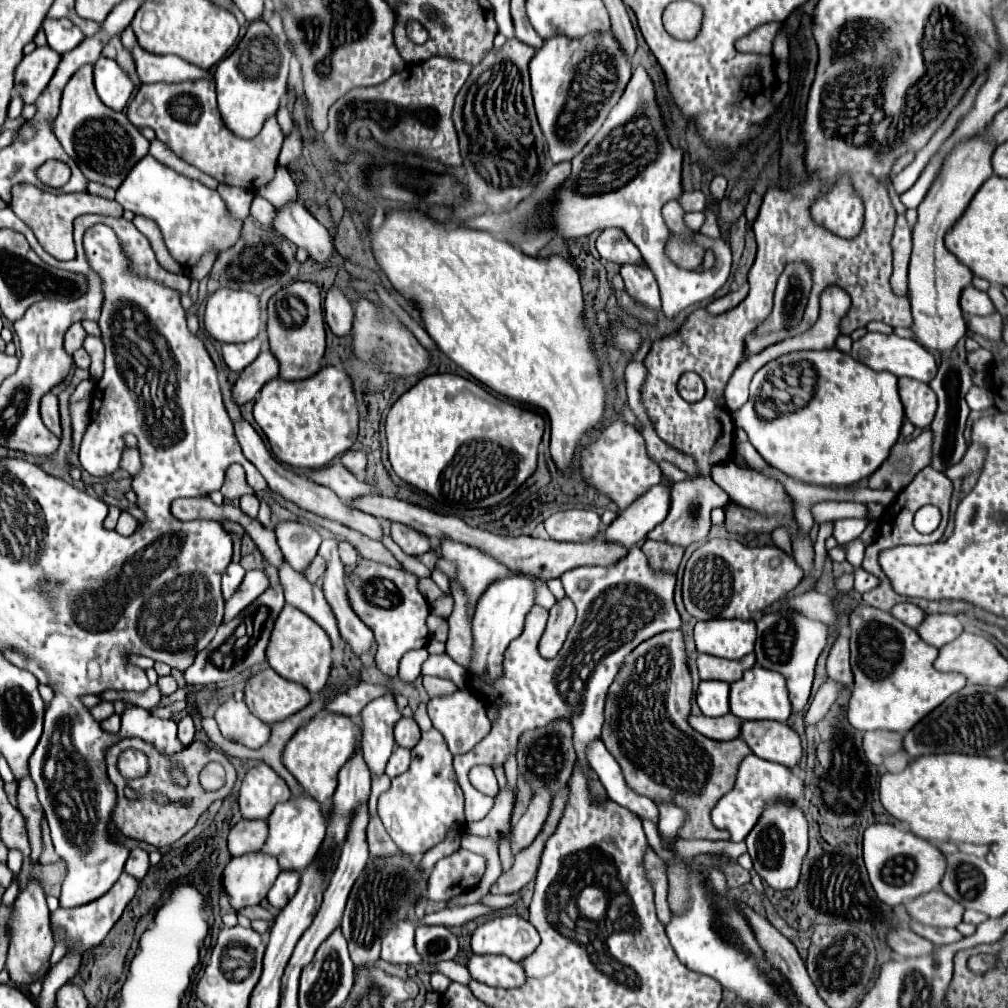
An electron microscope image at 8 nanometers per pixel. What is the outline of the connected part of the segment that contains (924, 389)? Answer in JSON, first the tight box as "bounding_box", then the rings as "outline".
{"bounding_box":[898,377,936,427],"outline":[[[908,377],[898,379],[898,393],[904,405],[904,415],[914,427],[928,427],[936,413],[936,395],[926,383]]]}

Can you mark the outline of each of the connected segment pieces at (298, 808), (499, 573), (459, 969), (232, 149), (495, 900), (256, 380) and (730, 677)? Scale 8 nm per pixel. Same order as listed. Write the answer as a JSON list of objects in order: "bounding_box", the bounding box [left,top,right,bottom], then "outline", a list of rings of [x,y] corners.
[{"bounding_box":[260,797,326,871],"outline":[[[292,797],[288,803],[280,803],[274,807],[272,815],[268,817],[268,839],[260,851],[278,859],[282,871],[302,871],[312,863],[320,843],[324,841],[326,821],[322,815],[322,805],[308,797]]]},{"bounding_box":[440,539,514,617],"outline":[[[442,539],[440,549],[442,557],[456,565],[456,583],[468,599],[468,617],[472,617],[480,595],[486,591],[486,587],[492,585],[492,581],[504,579],[514,573],[506,569],[500,561],[484,555],[480,549],[452,539]]]},{"bounding_box":[436,961,472,985],"outline":[[[446,961],[446,963],[438,963],[436,969],[444,975],[448,975],[452,981],[458,981],[462,985],[468,985],[472,981],[472,975],[468,973],[468,969],[464,965],[458,965],[454,961]]]},{"bounding_box":[128,79,284,191],"outline":[[[212,79],[184,81],[184,83],[154,83],[142,85],[128,105],[128,119],[134,125],[150,127],[172,153],[186,163],[214,177],[218,183],[256,191],[274,179],[276,159],[284,143],[284,135],[276,117],[266,119],[262,131],[254,139],[234,137],[222,123],[216,105],[216,87]]]},{"bounding_box":[482,891,522,907],"outline":[[[518,891],[516,895],[486,895],[484,899],[482,899],[482,903],[486,903],[486,905],[492,905],[492,907],[510,907],[510,905],[514,905],[518,899],[522,899],[522,891]]]},{"bounding_box":[232,351,278,405],"outline":[[[270,351],[260,353],[256,357],[256,363],[250,363],[234,383],[232,401],[236,405],[244,405],[256,399],[260,389],[274,377],[278,377],[278,361],[272,357]]]},{"bounding_box":[696,653,756,683],"outline":[[[700,653],[696,663],[698,663],[700,679],[718,679],[718,681],[734,683],[744,675],[744,671],[748,671],[748,669],[752,669],[752,665],[756,665],[756,657],[754,657],[754,653],[750,653],[742,659],[728,661],[728,659]]]}]

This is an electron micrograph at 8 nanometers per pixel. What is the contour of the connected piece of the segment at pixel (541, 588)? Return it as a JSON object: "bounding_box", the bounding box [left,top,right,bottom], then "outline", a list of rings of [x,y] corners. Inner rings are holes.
{"bounding_box":[530,577,556,609],"outline":[[[530,577],[530,579],[536,583],[536,605],[542,605],[542,607],[550,609],[550,607],[556,603],[554,595],[550,593],[550,589],[546,587],[546,583],[542,583],[542,581],[534,579],[534,577]]]}

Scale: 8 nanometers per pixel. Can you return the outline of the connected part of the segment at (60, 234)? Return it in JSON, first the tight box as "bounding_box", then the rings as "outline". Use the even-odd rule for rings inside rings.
{"bounding_box":[12,183,122,261],"outline":[[[18,183],[12,189],[12,209],[14,213],[34,231],[38,243],[48,251],[52,257],[70,261],[76,256],[73,239],[73,222],[76,217],[84,214],[110,215],[122,217],[122,207],[116,201],[108,201],[104,197],[96,197],[90,193],[70,193],[70,195],[52,195],[34,185]]]}

